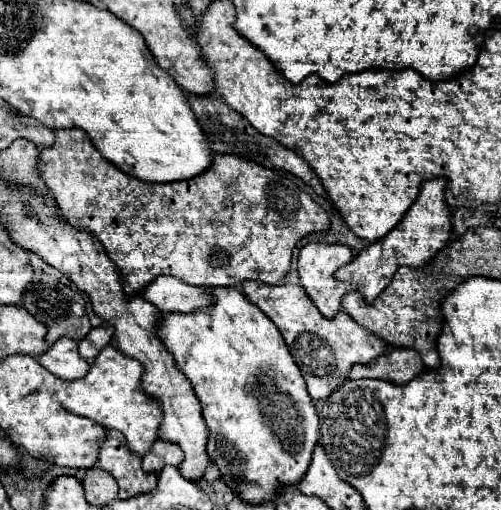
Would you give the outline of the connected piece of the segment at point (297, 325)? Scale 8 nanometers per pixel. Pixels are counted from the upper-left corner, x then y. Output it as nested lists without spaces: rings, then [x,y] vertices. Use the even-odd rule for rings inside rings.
[[[245,281],[243,293],[281,331],[295,363],[307,381],[307,391],[313,401],[325,401],[331,397],[331,393],[347,381],[353,365],[371,363],[389,349],[383,339],[357,325],[345,311],[339,311],[335,319],[323,317],[313,301],[309,301],[301,285],[265,285],[257,281]]]

